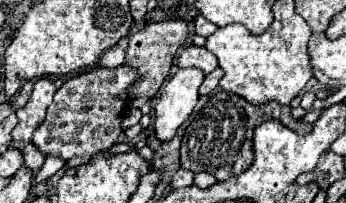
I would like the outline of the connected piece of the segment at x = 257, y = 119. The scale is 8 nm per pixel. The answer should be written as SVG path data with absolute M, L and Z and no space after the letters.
M223 90L215 92L185 128L185 134L181 138L181 168L191 170L193 174L209 172L221 182L239 176L243 170L247 170L247 166L251 166L255 158L253 132L257 126L261 126L267 120L279 120L297 134L309 134L313 130L313 124L295 120L291 116L289 106L279 106L277 102L265 106L253 106L247 100L239 98L237 94L229 94Z

